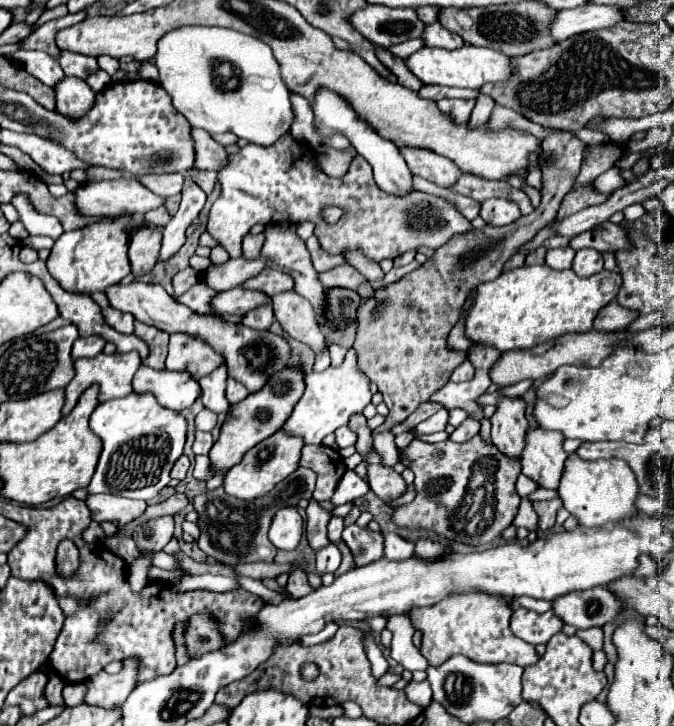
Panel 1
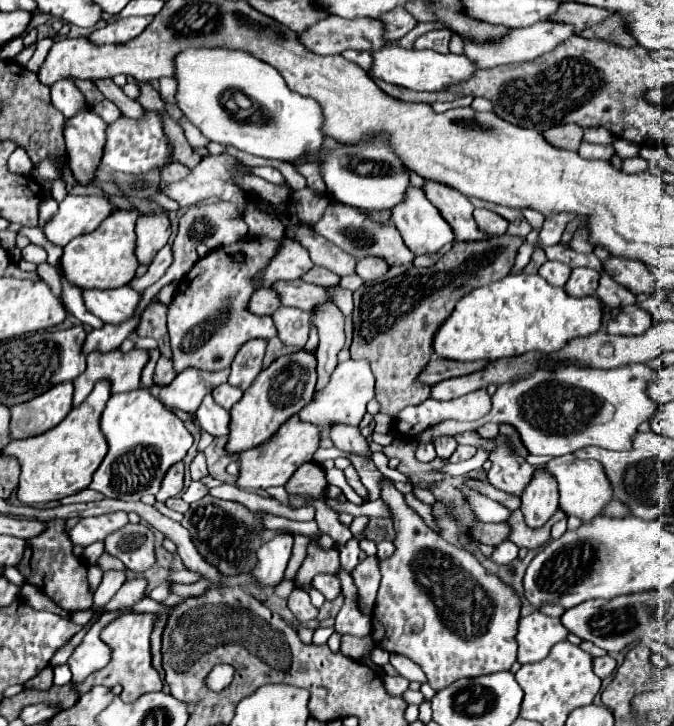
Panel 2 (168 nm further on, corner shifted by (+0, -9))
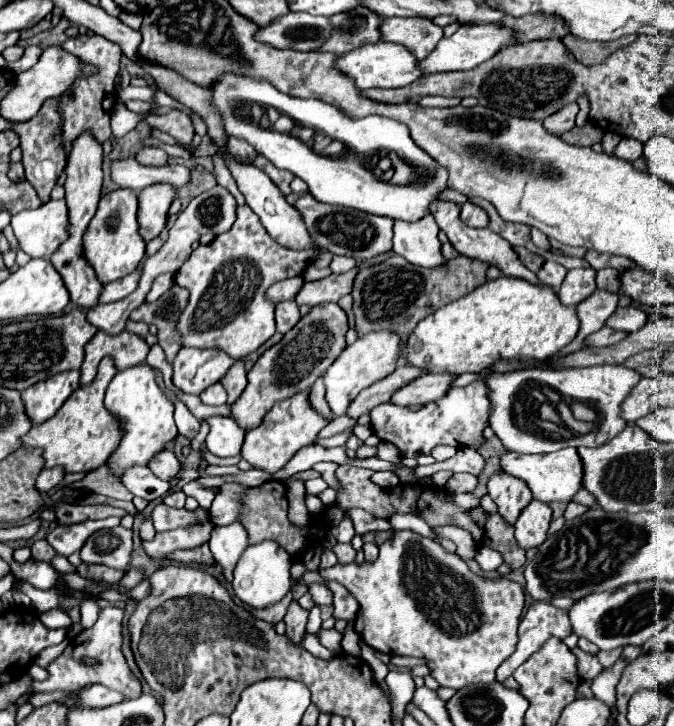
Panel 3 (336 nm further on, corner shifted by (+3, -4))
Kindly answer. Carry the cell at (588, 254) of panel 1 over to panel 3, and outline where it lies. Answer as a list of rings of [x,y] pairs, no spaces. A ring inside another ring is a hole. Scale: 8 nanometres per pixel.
[[[573,268],[567,272],[559,298],[565,306],[577,306],[581,300],[585,300],[595,290],[595,268]]]

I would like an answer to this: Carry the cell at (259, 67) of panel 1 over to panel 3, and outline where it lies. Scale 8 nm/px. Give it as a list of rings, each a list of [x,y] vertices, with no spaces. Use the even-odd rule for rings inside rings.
[[[225,72],[225,76],[219,76],[215,84],[211,86],[211,104],[223,112],[223,128],[227,128],[229,136],[235,136],[239,140],[249,142],[261,156],[269,158],[277,168],[293,172],[297,178],[305,180],[309,186],[309,192],[319,200],[327,204],[337,204],[345,208],[355,208],[361,212],[377,214],[377,216],[389,216],[393,220],[419,220],[429,212],[429,204],[439,198],[439,192],[445,188],[447,182],[447,170],[441,168],[427,152],[423,152],[409,136],[409,130],[391,118],[385,116],[365,116],[359,120],[351,120],[349,116],[343,116],[335,106],[315,100],[315,98],[293,98],[285,92],[279,92],[275,86],[267,84],[267,80],[251,80],[251,76],[245,74],[233,74]],[[239,102],[245,106],[251,106],[253,102],[265,106],[265,108],[277,108],[281,114],[287,114],[297,122],[299,126],[311,128],[319,132],[323,138],[339,140],[343,144],[341,152],[327,154],[327,152],[315,152],[309,144],[305,144],[301,138],[295,138],[291,134],[281,134],[275,130],[263,130],[255,126],[249,118],[241,116]],[[387,150],[395,152],[403,162],[415,166],[421,170],[421,176],[413,180],[411,184],[397,186],[389,184],[383,178],[377,178],[375,170],[371,170],[373,154]]]

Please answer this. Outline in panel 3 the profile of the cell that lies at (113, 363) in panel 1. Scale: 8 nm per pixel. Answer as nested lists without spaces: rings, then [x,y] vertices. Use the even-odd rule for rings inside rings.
[[[97,332],[85,346],[85,360],[81,366],[81,386],[91,384],[97,374],[97,366],[105,356],[115,360],[115,368],[123,372],[123,368],[133,368],[135,364],[145,362],[149,352],[149,344],[131,332],[121,332],[117,336],[109,336],[105,332]]]

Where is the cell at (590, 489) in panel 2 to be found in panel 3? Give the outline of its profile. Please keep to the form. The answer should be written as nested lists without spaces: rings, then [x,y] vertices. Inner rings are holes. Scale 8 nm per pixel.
[[[563,448],[551,454],[517,454],[507,452],[501,456],[501,468],[515,478],[529,484],[533,496],[543,502],[571,502],[583,486],[583,462],[579,460],[577,448]]]

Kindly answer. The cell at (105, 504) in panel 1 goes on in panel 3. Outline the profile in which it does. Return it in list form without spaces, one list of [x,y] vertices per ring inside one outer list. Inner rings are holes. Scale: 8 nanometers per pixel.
[[[105,518],[105,520],[85,520],[85,522],[79,522],[79,524],[57,526],[47,536],[47,542],[55,548],[57,554],[69,556],[69,554],[77,552],[79,548],[83,548],[83,544],[85,544],[87,536],[91,536],[91,532],[117,526],[119,522],[121,522],[119,518]]]

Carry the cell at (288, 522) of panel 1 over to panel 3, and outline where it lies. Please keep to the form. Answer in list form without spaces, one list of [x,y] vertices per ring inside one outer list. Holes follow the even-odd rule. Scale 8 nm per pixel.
[[[265,540],[259,544],[249,546],[241,560],[237,562],[237,568],[233,572],[233,594],[243,602],[249,604],[251,608],[263,608],[267,604],[279,602],[291,588],[291,576],[289,568],[293,564],[293,558],[287,554],[285,548],[275,544],[275,540]]]

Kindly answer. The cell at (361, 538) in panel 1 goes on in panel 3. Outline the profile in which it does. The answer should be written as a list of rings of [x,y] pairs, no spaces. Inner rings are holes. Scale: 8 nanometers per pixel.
[[[335,544],[335,546],[333,546],[333,552],[337,554],[337,558],[339,558],[341,564],[353,562],[353,560],[355,560],[355,554],[357,554],[351,544]]]

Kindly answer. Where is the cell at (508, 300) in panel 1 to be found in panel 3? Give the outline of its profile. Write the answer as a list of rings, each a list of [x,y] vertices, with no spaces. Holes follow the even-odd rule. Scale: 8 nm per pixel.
[[[501,276],[489,280],[479,288],[471,290],[467,296],[449,302],[435,310],[431,316],[421,320],[413,334],[407,340],[407,362],[417,368],[427,368],[433,374],[441,372],[481,372],[491,366],[495,360],[513,360],[513,358],[549,358],[565,348],[579,332],[577,308],[565,306],[559,300],[559,294],[551,286],[529,284],[527,280]]]

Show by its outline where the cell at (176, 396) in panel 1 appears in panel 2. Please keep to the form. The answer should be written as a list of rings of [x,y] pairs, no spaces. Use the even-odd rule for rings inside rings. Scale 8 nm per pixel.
[[[184,369],[178,377],[166,387],[148,387],[168,409],[182,409],[194,413],[202,399],[212,393],[214,387],[226,383],[226,371],[202,371],[202,369]]]

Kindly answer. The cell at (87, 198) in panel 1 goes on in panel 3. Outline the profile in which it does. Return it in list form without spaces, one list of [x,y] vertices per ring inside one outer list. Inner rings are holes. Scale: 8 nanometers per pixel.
[[[49,200],[35,210],[23,210],[11,218],[19,248],[33,258],[49,258],[67,240],[67,202]]]

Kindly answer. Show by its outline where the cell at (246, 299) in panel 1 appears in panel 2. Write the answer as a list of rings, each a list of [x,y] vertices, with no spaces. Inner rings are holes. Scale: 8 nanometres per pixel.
[[[262,287],[250,299],[250,311],[254,315],[272,315],[280,307],[280,297],[274,287]]]

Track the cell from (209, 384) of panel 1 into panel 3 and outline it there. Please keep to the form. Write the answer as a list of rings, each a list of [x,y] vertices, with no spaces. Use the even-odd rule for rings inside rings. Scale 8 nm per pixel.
[[[209,416],[205,418],[205,422],[209,424],[205,444],[211,454],[237,456],[241,452],[245,430],[231,416]]]

